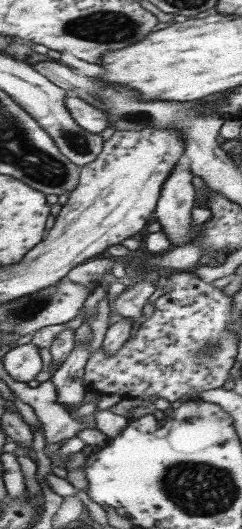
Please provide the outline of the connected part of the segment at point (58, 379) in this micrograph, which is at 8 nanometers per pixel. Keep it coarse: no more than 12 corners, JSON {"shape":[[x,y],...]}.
{"shape":[[89,344],[67,354],[50,380],[57,403],[78,404]]}

